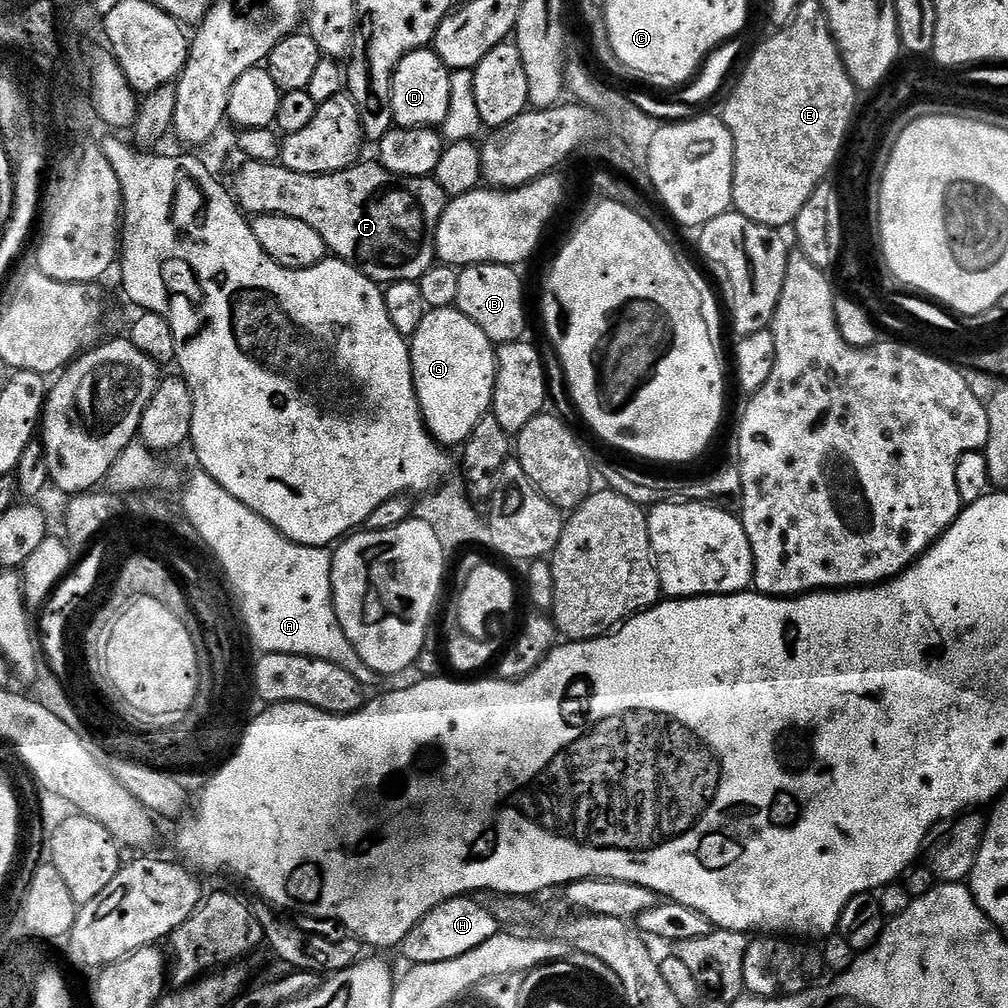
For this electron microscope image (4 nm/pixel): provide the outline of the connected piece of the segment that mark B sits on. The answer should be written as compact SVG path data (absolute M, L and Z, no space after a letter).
M470 264L461 267L456 277L455 308L466 314L496 346L519 341L528 324L524 313L524 284L516 271L507 264Z

